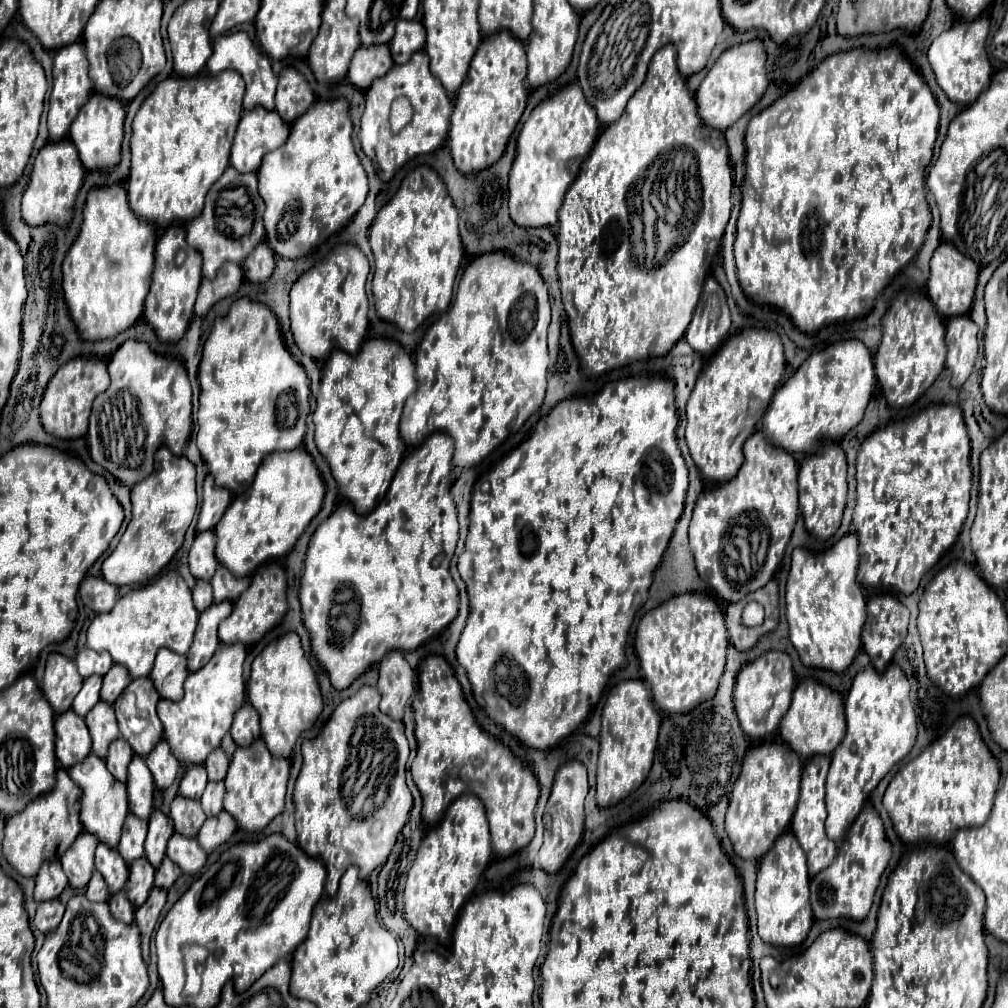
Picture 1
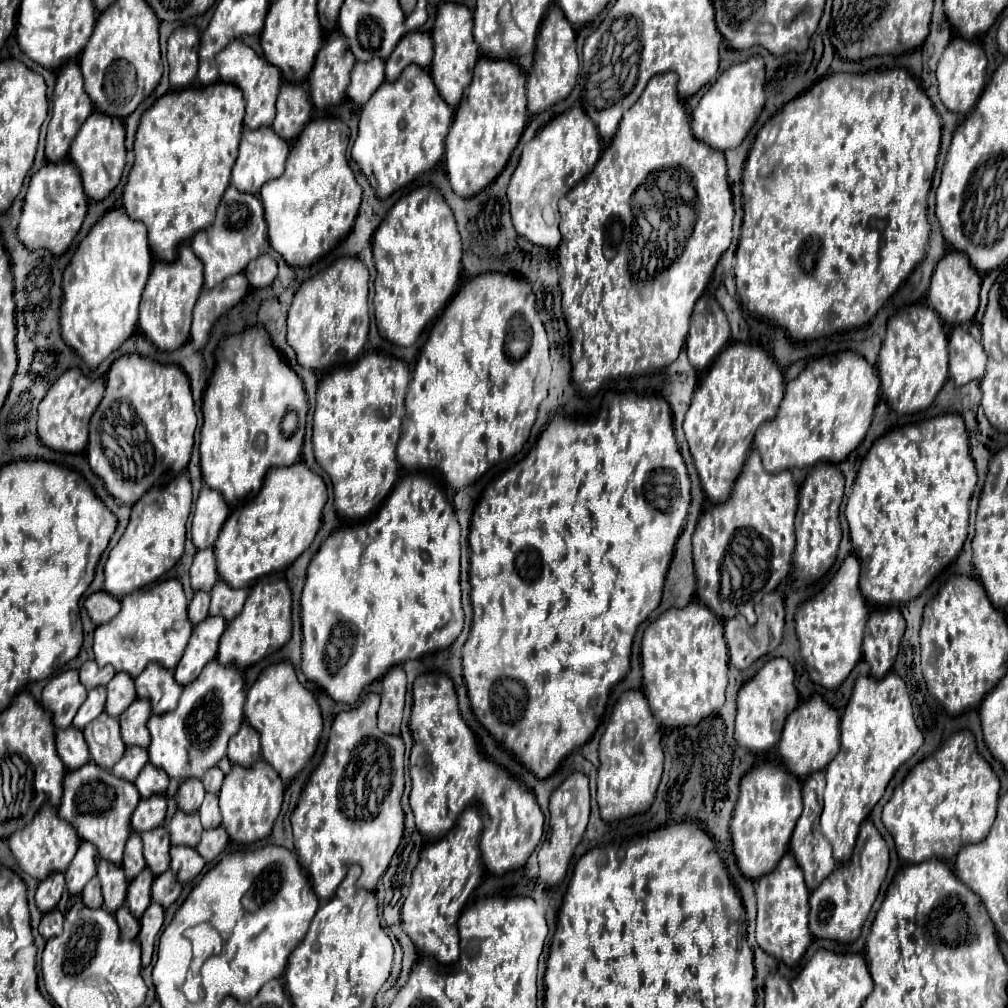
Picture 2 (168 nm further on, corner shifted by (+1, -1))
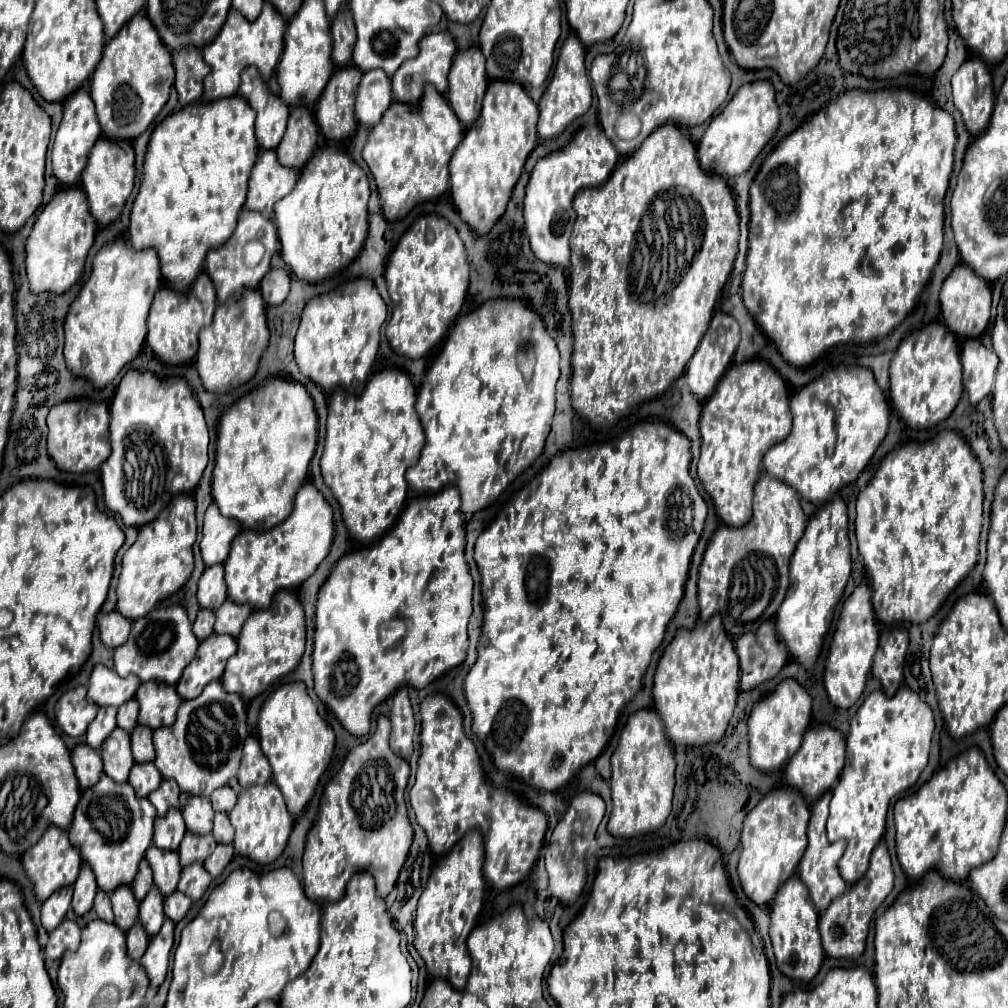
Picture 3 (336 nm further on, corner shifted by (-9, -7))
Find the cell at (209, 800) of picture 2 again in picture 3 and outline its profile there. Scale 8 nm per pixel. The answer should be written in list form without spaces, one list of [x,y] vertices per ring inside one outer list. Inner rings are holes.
[[[216,812],[212,834],[214,834],[214,838],[216,838],[218,844],[232,844],[232,840],[234,840],[234,828],[232,828],[232,824],[230,824],[228,814]]]

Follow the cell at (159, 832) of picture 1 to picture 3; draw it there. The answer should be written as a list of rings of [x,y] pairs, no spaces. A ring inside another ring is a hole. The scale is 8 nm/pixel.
[[[150,846],[146,852],[146,860],[150,862],[150,868],[154,872],[154,886],[164,894],[172,894],[178,886],[180,880],[180,860],[176,852],[170,850],[160,850],[156,846]]]

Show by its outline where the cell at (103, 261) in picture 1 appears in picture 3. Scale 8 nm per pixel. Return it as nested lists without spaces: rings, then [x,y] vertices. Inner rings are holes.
[[[116,240],[96,254],[92,274],[72,302],[64,322],[64,358],[76,378],[86,378],[100,390],[138,356],[146,342],[150,302],[160,286],[160,262],[152,248],[138,252],[126,240]]]

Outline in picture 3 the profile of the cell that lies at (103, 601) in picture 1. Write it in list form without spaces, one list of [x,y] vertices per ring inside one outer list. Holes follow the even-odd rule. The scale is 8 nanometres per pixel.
[[[114,610],[114,612],[102,614],[98,618],[98,628],[100,628],[100,640],[104,642],[104,646],[114,650],[114,648],[122,646],[126,642],[126,638],[130,636],[132,622]]]

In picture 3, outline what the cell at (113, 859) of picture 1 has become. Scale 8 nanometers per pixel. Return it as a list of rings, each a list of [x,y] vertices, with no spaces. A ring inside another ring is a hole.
[[[120,886],[116,888],[112,894],[112,906],[114,906],[114,924],[120,930],[130,930],[130,926],[134,926],[134,922],[138,920],[138,902],[132,894],[132,890],[128,886]]]

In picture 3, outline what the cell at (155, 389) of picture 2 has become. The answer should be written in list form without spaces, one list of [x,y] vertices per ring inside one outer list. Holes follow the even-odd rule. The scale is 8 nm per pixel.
[[[128,370],[118,384],[118,390],[112,400],[112,420],[110,420],[110,444],[112,454],[100,466],[102,486],[104,486],[104,504],[112,512],[120,514],[124,524],[140,528],[146,522],[152,522],[160,510],[178,494],[190,494],[208,464],[208,428],[204,422],[202,408],[194,398],[188,382],[184,378],[166,378],[160,380],[150,372]]]

